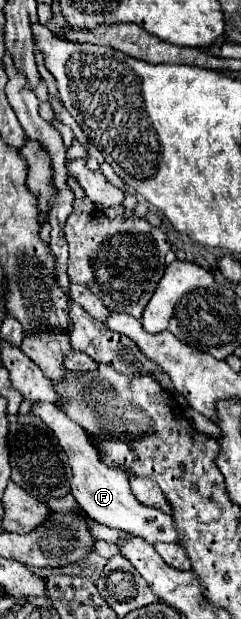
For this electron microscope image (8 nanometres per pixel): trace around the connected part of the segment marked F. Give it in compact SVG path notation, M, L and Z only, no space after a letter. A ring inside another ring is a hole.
M32 404L30 414L40 418L54 432L60 446L64 448L68 462L70 462L70 468L72 468L72 474L74 474L72 496L76 498L76 502L84 508L84 512L88 516L92 516L94 520L98 520L110 528L128 530L132 534L138 534L144 540L148 540L150 544L178 542L178 534L176 534L176 528L172 524L172 518L156 508L148 508L148 506L140 504L130 492L128 476L122 470L106 466L106 462L102 462L100 454L92 446L86 432L76 422L72 422L60 408L56 408L52 404Z

